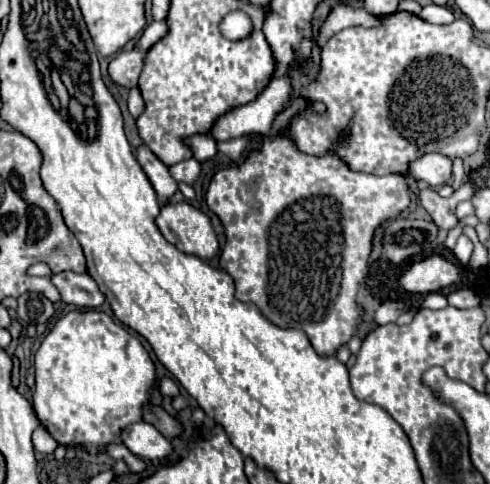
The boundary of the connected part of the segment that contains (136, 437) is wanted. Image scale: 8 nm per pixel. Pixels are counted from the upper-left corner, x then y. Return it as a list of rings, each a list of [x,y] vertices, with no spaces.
[[[138,421],[132,423],[128,429],[122,433],[124,445],[138,457],[142,459],[166,459],[174,447],[172,443],[150,423]]]

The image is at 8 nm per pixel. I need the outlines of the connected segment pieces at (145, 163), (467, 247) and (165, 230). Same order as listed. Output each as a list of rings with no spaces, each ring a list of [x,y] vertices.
[[[142,145],[142,147],[138,149],[136,159],[138,159],[140,167],[144,169],[146,177],[150,179],[150,183],[152,183],[156,195],[158,195],[158,201],[160,201],[162,205],[168,203],[168,199],[178,191],[178,183],[172,179],[168,167],[166,167],[146,145]]]
[[[462,233],[462,235],[458,237],[458,243],[456,243],[456,247],[452,249],[452,253],[454,253],[454,257],[458,259],[460,265],[468,265],[468,263],[470,263],[470,257],[472,257],[472,249],[474,249],[472,241]]]
[[[186,201],[164,205],[156,217],[156,225],[166,241],[182,253],[200,259],[214,259],[220,255],[218,237],[212,229],[210,217]]]

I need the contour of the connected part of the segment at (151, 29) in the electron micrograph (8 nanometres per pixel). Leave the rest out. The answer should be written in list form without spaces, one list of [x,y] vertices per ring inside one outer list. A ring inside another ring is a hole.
[[[154,21],[154,23],[150,23],[150,25],[144,29],[144,33],[142,33],[140,41],[138,41],[138,49],[150,49],[150,47],[152,47],[156,41],[160,41],[166,33],[168,33],[168,23],[166,23],[166,21]]]

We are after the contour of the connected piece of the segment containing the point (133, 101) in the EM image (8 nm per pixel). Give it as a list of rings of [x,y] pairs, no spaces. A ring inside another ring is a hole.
[[[132,87],[130,89],[130,95],[128,95],[128,109],[134,117],[138,117],[142,111],[144,111],[144,101],[142,101],[142,95],[140,95],[140,89],[138,87]]]

